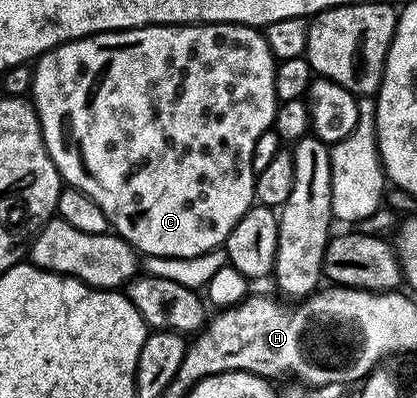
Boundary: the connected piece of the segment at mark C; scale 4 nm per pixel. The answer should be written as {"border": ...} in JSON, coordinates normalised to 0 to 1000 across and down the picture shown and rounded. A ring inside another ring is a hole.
{"border":[[[463,58],[458,63],[345,63],[336,73],[273,73],[266,83],[225,83],[216,93],[189,93],[182,103],[161,103],[156,113],[132,113],[127,123],[115,123],[106,133],[98,133],[94,143],[84,146],[77,178],[77,229],[72,251],[96,302],[101,339],[110,359],[110,379],[120,389],[129,420],[144,432],[146,447],[151,447],[170,472],[197,480],[216,500],[225,500],[225,510],[235,510],[235,520],[245,520],[245,530],[254,540],[261,568],[266,568],[285,593],[295,595],[300,606],[312,608],[329,638],[360,646],[472,646],[487,636],[504,633],[508,626],[530,623],[530,618],[544,608],[552,580],[561,580],[571,550],[580,550],[580,540],[590,540],[590,530],[602,525],[609,513],[616,440],[604,425],[609,359],[619,359],[624,342],[655,322],[662,302],[667,251],[662,244],[659,193],[664,166],[667,156],[662,146],[655,143],[631,80],[626,80],[621,70],[602,63]]]}

